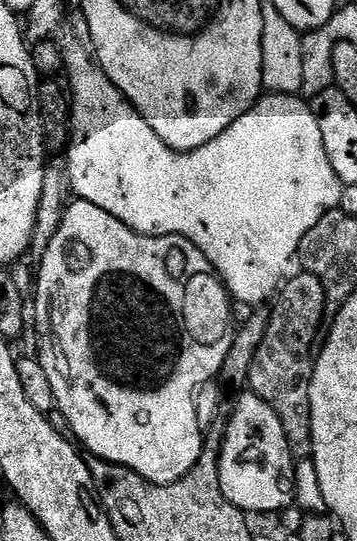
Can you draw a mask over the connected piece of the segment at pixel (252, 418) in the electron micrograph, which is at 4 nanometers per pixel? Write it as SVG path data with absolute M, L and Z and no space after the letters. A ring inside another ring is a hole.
M246 393L236 400L231 419L227 418L225 422L226 430L219 450L221 492L239 510L267 514L270 510L292 505L296 459L291 458L292 439L277 412L273 412L271 405L255 393Z

